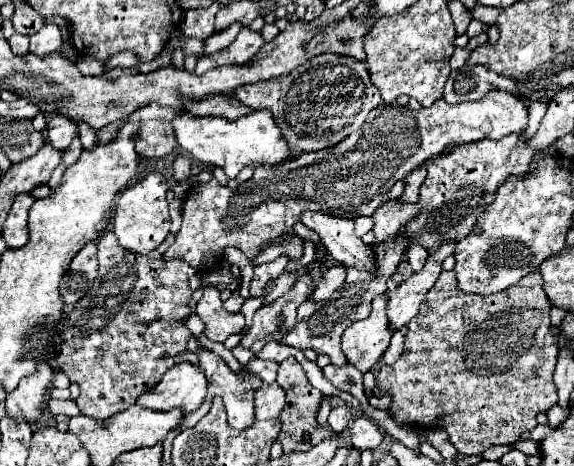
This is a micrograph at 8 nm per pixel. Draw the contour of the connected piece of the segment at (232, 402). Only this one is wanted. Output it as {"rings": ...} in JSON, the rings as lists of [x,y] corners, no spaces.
{"rings":[[[202,349],[198,353],[198,359],[200,359],[200,367],[204,369],[204,373],[208,377],[208,395],[220,395],[222,397],[222,401],[226,405],[230,427],[234,427],[234,429],[250,427],[250,423],[254,421],[254,391],[252,391],[250,383],[238,379],[236,373],[232,373],[230,367],[224,363],[224,359],[218,357],[216,353],[212,353],[210,349]]]}

